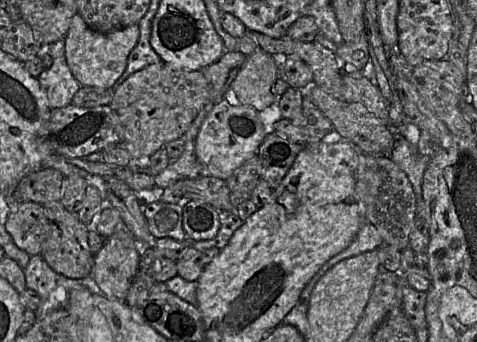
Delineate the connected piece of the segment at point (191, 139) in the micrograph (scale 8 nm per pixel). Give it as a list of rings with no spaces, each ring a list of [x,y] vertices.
[[[208,102],[199,111],[196,118],[193,120],[189,129],[183,136],[184,138],[184,148],[181,156],[174,160],[173,168],[182,177],[188,179],[196,179],[199,177],[206,176],[207,173],[203,166],[199,165],[195,153],[195,142],[198,135],[199,129],[208,115],[208,113],[213,109],[215,104],[213,102]]]

